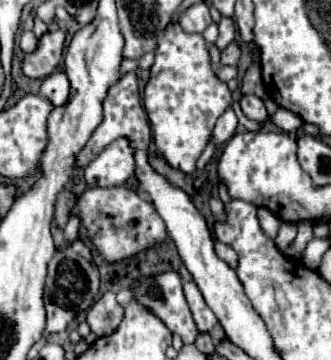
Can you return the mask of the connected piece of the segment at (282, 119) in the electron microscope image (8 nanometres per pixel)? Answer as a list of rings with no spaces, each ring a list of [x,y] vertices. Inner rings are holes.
[[[281,107],[277,109],[269,120],[271,120],[271,122],[273,122],[279,129],[287,133],[296,132],[299,129],[302,129],[304,125],[300,116]]]

